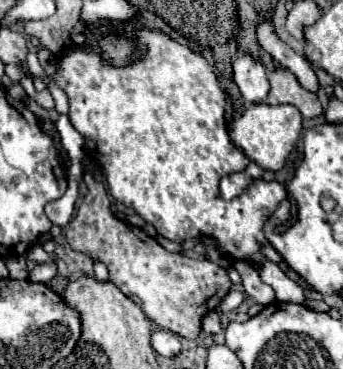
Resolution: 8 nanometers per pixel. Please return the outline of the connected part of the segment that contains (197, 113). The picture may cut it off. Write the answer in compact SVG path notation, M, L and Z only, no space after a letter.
M141 29L137 37L141 37L141 45L145 43L147 51L145 57L141 57L137 65L129 65L129 69L105 69L105 65L101 65L93 53L73 53L73 49L67 49L59 59L55 75L57 83L69 97L71 123L79 133L85 135L89 155L103 167L111 195L115 201L139 213L157 229L159 235L171 241L183 243L199 235L213 237L221 253L229 255L231 259L243 259L257 265L261 281L275 289L277 301L305 303L303 289L291 281L277 263L263 255L263 247L267 245L263 225L273 215L277 205L287 199L287 189L277 181L253 179L249 187L235 199L225 201L219 197L219 179L229 173L245 171L249 157L237 145L233 145L227 133L223 117L225 93L217 83L215 67L207 61L207 57L175 43L169 39L169 35Z

